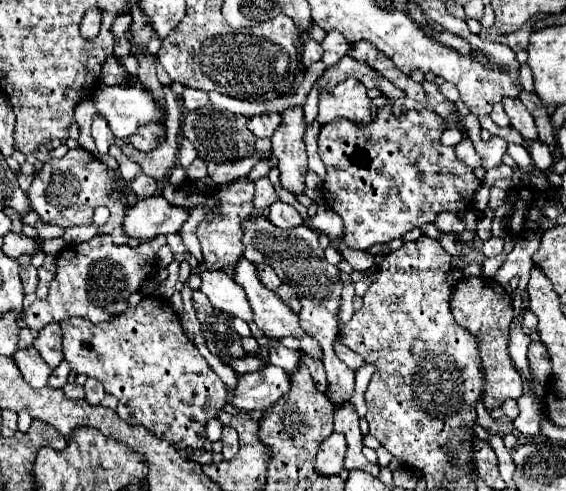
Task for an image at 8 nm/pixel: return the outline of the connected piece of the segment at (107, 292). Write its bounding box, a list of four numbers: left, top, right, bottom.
[24,235,166,331]

